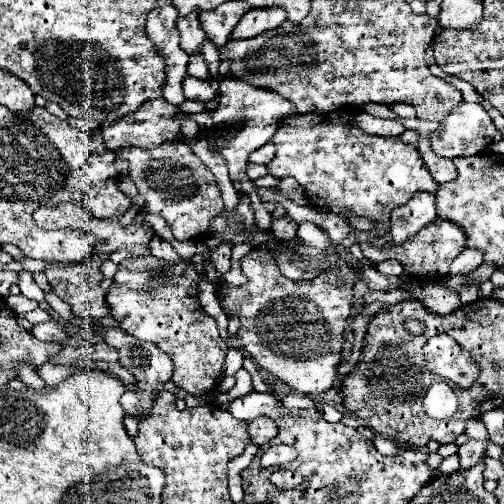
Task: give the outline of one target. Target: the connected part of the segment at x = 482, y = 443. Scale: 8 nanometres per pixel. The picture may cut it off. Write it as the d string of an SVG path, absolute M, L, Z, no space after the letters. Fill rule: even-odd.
M469 440L467 444L463 444L457 452L459 462L461 462L461 470L467 470L467 468L475 466L483 458L485 448L487 448L487 440Z

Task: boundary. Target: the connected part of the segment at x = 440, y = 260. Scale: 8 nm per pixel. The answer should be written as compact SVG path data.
M435 218L431 224L427 224L427 228L421 228L419 234L411 236L411 240L405 240L403 246L395 246L391 242L387 242L385 246L375 246L375 244L371 244L367 240L367 242L363 242L363 254L365 254L365 258L369 258L373 262L381 262L381 260L393 258L405 268L405 274L413 276L413 278L419 278L419 276L445 278L445 276L449 276L451 262L465 248L465 240L467 240L467 234L457 224L451 224L449 220Z

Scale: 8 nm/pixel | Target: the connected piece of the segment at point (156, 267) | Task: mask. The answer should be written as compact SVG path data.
M141 256L141 258L127 258L119 264L119 270L113 278L113 286L107 290L107 306L111 310L111 316L119 322L119 328L139 340L153 342L159 346L175 364L171 382L179 388L183 388L187 394L209 394L215 392L223 378L223 362L227 356L227 342L221 340L219 328L215 318L211 318L207 312L203 312L199 304L199 290L191 292L193 286L199 286L201 274L195 270L195 264L185 258L177 258L175 262L161 260L155 256Z

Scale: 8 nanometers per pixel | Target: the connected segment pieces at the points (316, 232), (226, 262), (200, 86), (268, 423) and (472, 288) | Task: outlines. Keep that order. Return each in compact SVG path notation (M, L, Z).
M302 222L297 229L297 237L299 237L305 246L313 246L313 248L329 248L331 240L325 236L325 232L312 222Z
M219 244L217 250L211 252L211 262L215 264L215 268L225 274L229 268L231 268L231 246L227 244Z
M187 76L187 80L183 82L183 90L185 90L185 98L187 100L199 100L199 102L209 102L215 98L215 90L201 80L195 80L191 76Z
M259 416L259 418L255 418L255 420L249 422L249 436L259 446L263 446L271 438L275 438L277 432L279 432L277 424L271 418L267 418L267 416Z
M465 284L459 292L459 297L463 305L471 304L479 298L479 286L477 284Z

